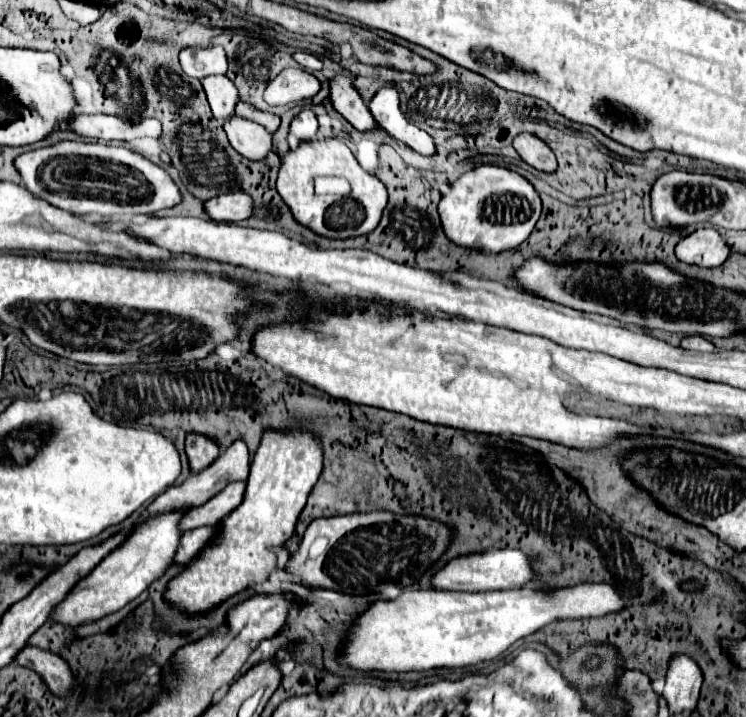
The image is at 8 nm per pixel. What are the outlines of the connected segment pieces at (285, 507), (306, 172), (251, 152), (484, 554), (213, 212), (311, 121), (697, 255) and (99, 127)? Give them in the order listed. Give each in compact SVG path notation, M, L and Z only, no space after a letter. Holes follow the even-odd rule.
M302 429L292 433L266 431L252 459L246 493L240 507L220 521L214 541L188 563L164 589L164 601L178 613L204 615L216 611L232 595L262 583L276 569L274 547L282 547L292 535L300 511L322 471L318 439Z
M340 139L300 141L296 149L290 149L284 155L276 189L292 209L298 223L310 227L322 237L334 239L348 239L374 231L388 203L384 183L366 173ZM316 181L320 187L314 185Z
M232 115L228 121L224 121L224 131L230 145L244 157L266 157L272 147L272 135L262 125L250 119Z
M488 549L488 551L480 551L480 553L468 553L468 555L460 555L456 559L452 559L450 563L446 563L442 569L438 569L432 575L430 585L434 589L442 589L442 591L490 591L490 589L518 589L526 583L534 581L534 571L530 571L530 563L526 559L526 555L522 555L522 551L518 549Z
M226 193L204 203L208 215L214 221L244 221L254 215L254 201L246 193Z
M308 109L300 111L294 121L292 121L292 133L298 137L298 139L314 139L316 137L316 131L318 131L318 121L316 121L316 115Z
M696 229L676 245L680 261L700 267L720 267L728 259L730 247L716 229Z
M78 115L72 119L68 129L100 141L134 141L140 137L158 139L162 135L162 125L156 119L128 123L114 115Z

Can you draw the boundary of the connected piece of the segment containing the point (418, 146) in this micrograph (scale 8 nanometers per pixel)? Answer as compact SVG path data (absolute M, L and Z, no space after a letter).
M380 87L374 97L370 99L370 113L374 115L380 129L384 129L388 135L398 139L400 143L408 145L410 149L418 151L420 155L434 155L434 139L410 123L400 109L400 95L394 87Z

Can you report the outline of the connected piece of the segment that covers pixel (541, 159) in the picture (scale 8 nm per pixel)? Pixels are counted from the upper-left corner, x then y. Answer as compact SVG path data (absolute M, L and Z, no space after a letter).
M520 133L516 139L514 139L514 149L518 151L518 155L534 169L538 171L546 171L546 173L552 173L556 171L558 163L556 163L556 157L554 153L550 151L550 147L534 137L532 133Z

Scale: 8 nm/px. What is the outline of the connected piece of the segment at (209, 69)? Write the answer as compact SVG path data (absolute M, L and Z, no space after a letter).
M190 45L180 51L180 65L186 75L202 79L202 75L224 75L228 59L222 47Z

